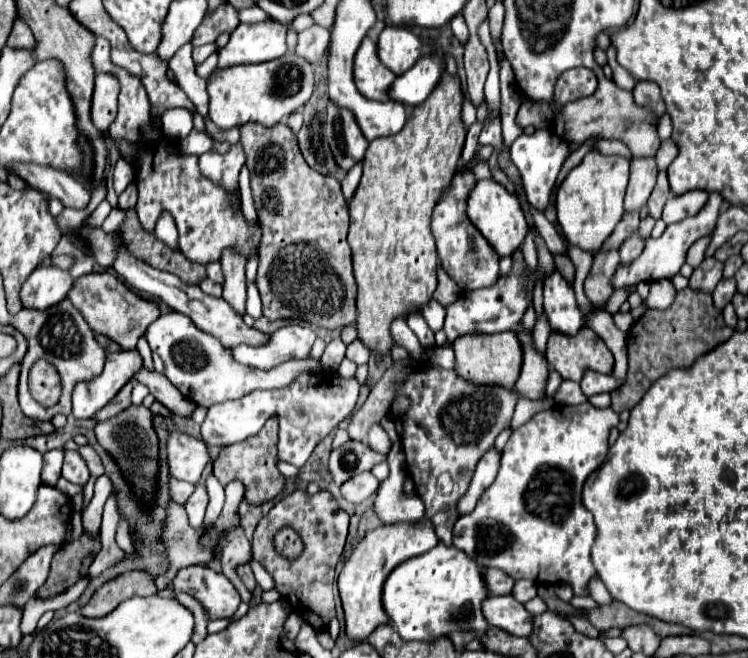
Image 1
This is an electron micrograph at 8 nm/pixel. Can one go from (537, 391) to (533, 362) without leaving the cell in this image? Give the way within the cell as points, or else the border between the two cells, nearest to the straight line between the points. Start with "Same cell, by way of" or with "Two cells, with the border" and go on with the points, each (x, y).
Same cell, by way of (533, 377)

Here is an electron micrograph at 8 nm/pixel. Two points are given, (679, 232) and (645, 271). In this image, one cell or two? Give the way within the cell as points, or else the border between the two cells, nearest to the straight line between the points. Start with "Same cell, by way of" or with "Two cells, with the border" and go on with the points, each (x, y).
Same cell, by way of (668, 254)

